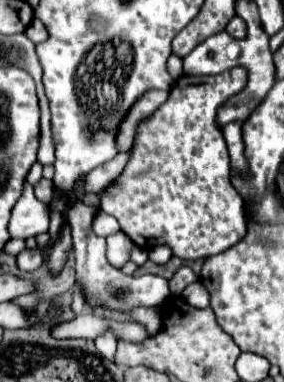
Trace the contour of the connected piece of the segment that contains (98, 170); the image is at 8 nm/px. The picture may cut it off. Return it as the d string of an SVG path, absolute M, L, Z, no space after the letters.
M126 150L90 171L86 176L85 192L99 193L122 172L129 158L130 150Z

